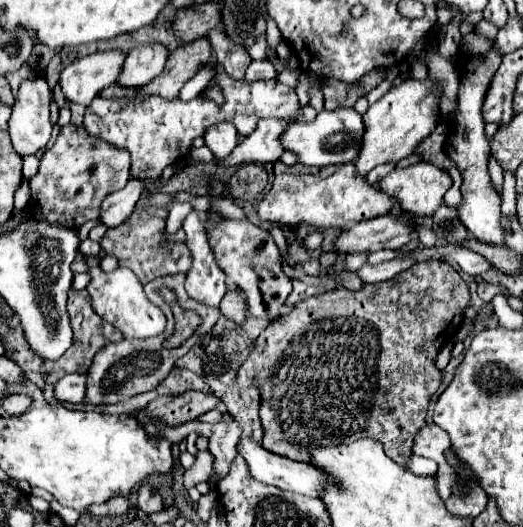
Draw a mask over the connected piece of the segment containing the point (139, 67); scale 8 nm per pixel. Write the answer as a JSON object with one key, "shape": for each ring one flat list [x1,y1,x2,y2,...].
{"shape":[[159,43,141,45,129,51,125,57,125,65,115,83,119,87,147,85,153,77,157,77,157,73,161,73,161,69,165,67,167,55,169,55,167,49]]}

